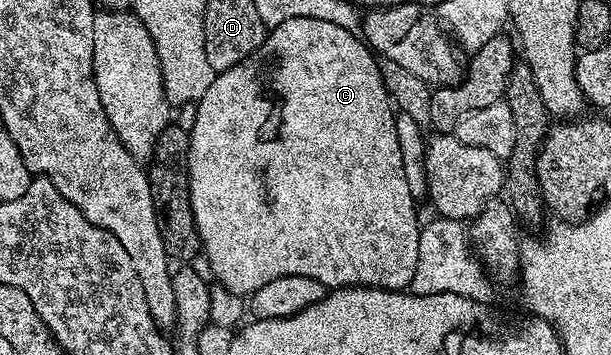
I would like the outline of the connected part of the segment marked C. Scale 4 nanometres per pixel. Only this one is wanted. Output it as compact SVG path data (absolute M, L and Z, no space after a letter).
M319 18L286 19L285 23L272 28L267 37L241 63L224 73L215 74L209 91L201 95L194 106L195 122L189 125L189 163L187 182L193 219L197 223L199 238L203 244L201 253L207 256L210 276L229 291L240 295L255 293L265 283L281 279L281 275L309 275L317 279L328 291L350 289L352 285L368 285L370 289L403 291L410 286L413 271L417 271L417 243L421 220L415 210L417 199L409 191L405 180L405 163L401 163L401 143L397 143L396 110L391 95L382 82L379 61L362 36L350 33L336 23Z

